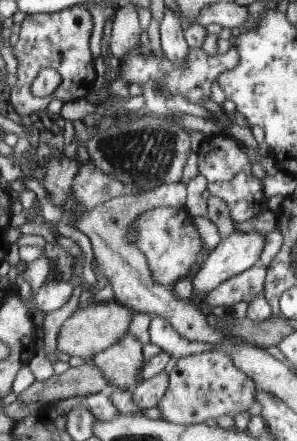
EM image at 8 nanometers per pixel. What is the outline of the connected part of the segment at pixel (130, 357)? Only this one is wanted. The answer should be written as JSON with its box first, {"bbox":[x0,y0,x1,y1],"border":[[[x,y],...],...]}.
{"bbox":[93,333,142,390],"border":[[[128,333],[110,349],[94,355],[93,361],[109,382],[109,387],[133,390],[140,383],[142,356],[141,343]]]}

